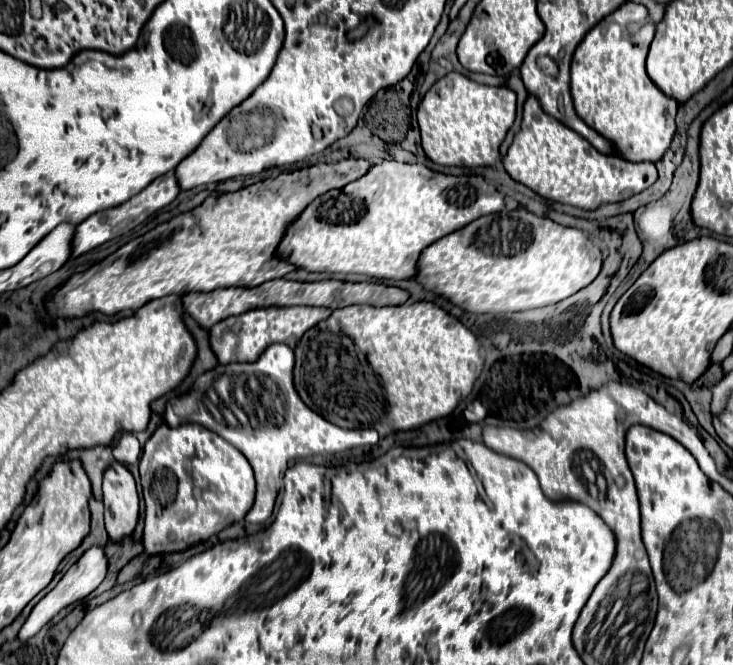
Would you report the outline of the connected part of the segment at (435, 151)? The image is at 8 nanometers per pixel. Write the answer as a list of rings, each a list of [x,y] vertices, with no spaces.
[[[449,72],[429,88],[417,110],[425,154],[441,166],[493,166],[499,160],[499,146],[505,140],[507,130],[515,122],[515,102],[515,92],[505,86],[483,86],[459,72]]]

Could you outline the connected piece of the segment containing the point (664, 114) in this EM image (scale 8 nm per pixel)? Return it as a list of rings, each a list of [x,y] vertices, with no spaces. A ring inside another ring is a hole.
[[[625,2],[585,34],[583,42],[577,46],[573,54],[573,64],[571,64],[571,94],[579,118],[585,120],[587,126],[597,130],[603,138],[607,138],[613,144],[613,150],[621,158],[631,162],[661,160],[677,128],[675,114],[679,104],[673,98],[667,98],[645,72],[645,58],[649,52],[649,44],[653,40],[653,28],[655,24],[649,20],[649,12],[643,4]]]

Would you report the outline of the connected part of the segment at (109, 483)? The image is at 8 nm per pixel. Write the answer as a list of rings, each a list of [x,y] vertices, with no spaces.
[[[115,462],[103,476],[105,528],[113,542],[131,536],[139,520],[139,496],[131,472]]]

